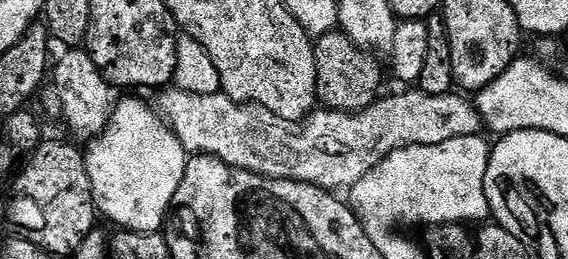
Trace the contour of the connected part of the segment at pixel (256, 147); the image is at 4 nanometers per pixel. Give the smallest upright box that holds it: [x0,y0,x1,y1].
[156,86,481,190]

